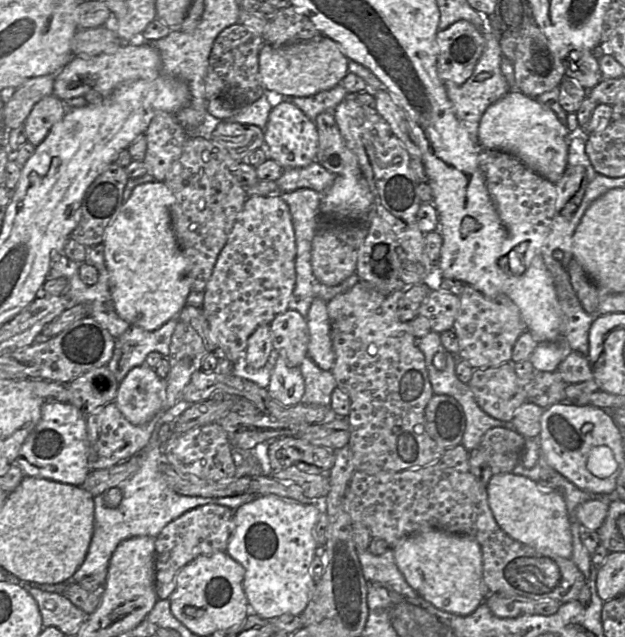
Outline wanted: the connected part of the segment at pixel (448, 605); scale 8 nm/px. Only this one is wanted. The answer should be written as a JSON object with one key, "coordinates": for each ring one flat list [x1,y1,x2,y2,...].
{"coordinates":[[437,529,419,531,393,549,395,563,407,583,436,608,460,616,472,614,487,597,482,551,472,537]]}

